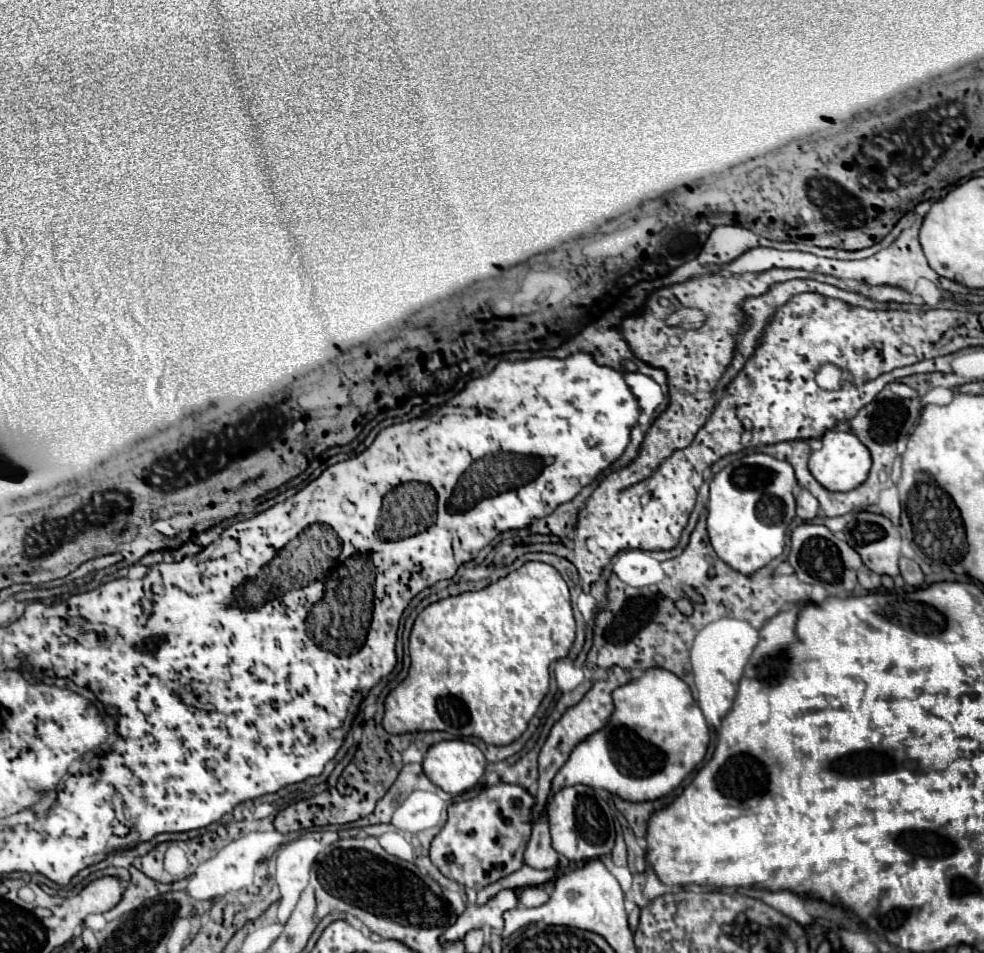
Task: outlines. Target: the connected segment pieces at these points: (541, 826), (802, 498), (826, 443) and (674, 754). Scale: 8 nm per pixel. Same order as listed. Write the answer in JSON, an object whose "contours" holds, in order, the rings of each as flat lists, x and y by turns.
{"contours":[[[541,813,541,817,533,823,533,835,525,851,525,865,531,865,535,869,549,869,555,865,561,865,561,869,565,869,569,865,569,861,551,847,547,813]],[[801,489,795,497,797,497,797,515,805,521,815,519,819,513,819,501,807,489]],[[827,431,823,435,823,447,809,457,809,471,813,477,829,491,851,491,859,487,867,477,871,469,871,453,869,449,857,439,857,435,843,433,843,431]],[[647,669,641,679,633,679,633,681,629,681,627,685,617,687,617,689,613,691,613,701,615,701,613,717,611,717,609,723,605,725,605,729,597,731,593,737,585,739,581,745,577,745,577,747,573,749,569,761,561,767,561,771,557,773,557,777,555,777,553,783,551,783,549,799,551,799,559,789,565,789,565,787,571,787,571,785,581,783,581,785,587,785,587,787,593,787,593,789,605,789,605,791,609,791,611,795,617,795,617,797,621,797,621,799,625,799,625,801,655,801,655,799,661,799,661,797,665,797,667,793,671,793,675,787,679,787,681,781,703,761,703,757,705,757,705,753,707,753,707,745,709,745,707,719,705,719,703,711,701,711,697,705,693,705,695,699,693,699,693,695,691,695,691,689,689,689,677,675,673,675,673,673,667,671,667,669]]]}

